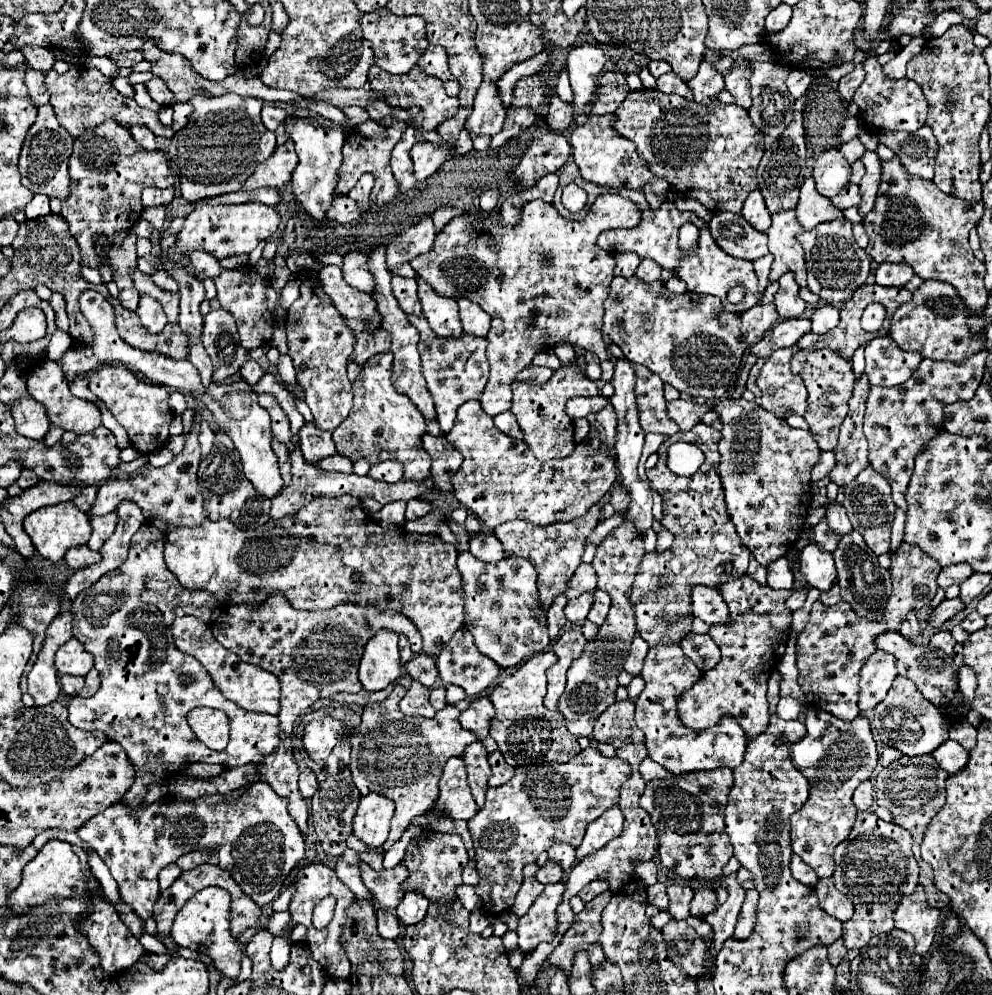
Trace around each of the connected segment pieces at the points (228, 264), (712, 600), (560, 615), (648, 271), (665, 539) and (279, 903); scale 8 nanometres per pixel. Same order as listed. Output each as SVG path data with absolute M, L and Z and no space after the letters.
M234 255L228 259L220 259L218 261L224 269L244 269L248 265L248 255Z
M700 585L700 587L692 589L692 615L700 617L708 625L726 623L728 621L728 607L716 587Z
M560 593L554 603L548 607L548 631L550 631L550 639L554 641L560 633L560 629L566 623L566 615L564 615L564 607L568 603L568 597L564 593Z
M644 259L644 261L638 265L638 269L636 269L636 277L638 277L638 279L644 279L646 283L658 281L658 279L660 279L660 273L662 273L662 269L660 269L654 261L650 261L650 259Z
M654 520L652 528L656 531L658 535L656 551L662 552L673 544L675 539L674 535L663 528L660 522Z
M292 881L292 883L288 885L288 889L286 889L282 895L278 895L278 897L274 899L274 903L272 903L272 911L286 911L286 909L290 907L290 899L292 899L292 887L294 887L294 883L296 883L296 881Z

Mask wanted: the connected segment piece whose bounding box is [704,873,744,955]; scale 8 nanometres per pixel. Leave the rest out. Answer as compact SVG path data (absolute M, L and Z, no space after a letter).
M736 873L728 875L728 877L724 879L724 883L726 883L726 887L728 887L728 891L730 891L726 903L720 905L718 909L714 909L712 913L708 913L708 915L704 917L704 919L712 925L712 933L714 933L714 937L712 937L714 943L712 943L712 949L710 949L712 955L716 955L716 953L720 951L722 943L724 943L728 937L732 937L732 931L734 931L734 925L736 925L740 907L742 907L742 903L744 903L744 889L742 889L740 883L736 881Z

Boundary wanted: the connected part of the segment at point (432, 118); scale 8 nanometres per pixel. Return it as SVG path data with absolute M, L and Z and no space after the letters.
M372 65L370 71L368 71L368 83L370 83L372 89L384 93L386 99L388 99L388 105L392 105L392 107L406 109L410 105L418 105L424 111L424 123L422 123L424 131L436 129L442 121L454 117L456 111L458 111L458 99L448 97L444 87L438 83L438 79L426 75L420 67L414 67L412 71L408 71L404 75L390 75L384 69L380 69L378 65Z

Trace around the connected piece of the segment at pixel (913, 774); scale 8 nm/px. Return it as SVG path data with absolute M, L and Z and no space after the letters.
M902 755L890 767L884 767L878 773L876 785L874 785L876 805L886 807L892 813L892 823L902 825L904 829L910 831L910 835L914 839L912 853L914 853L918 867L920 867L920 885L924 885L924 889L926 889L930 907L936 907L936 909L946 909L950 905L950 899L948 899L948 895L938 891L938 887L934 885L934 879L932 879L932 867L928 867L928 863L924 863L920 859L920 843L922 843L922 835L924 835L930 819L946 803L946 789L944 789L946 777L948 777L948 773L942 771L940 767L936 767L936 761L932 755L916 755L916 757Z

